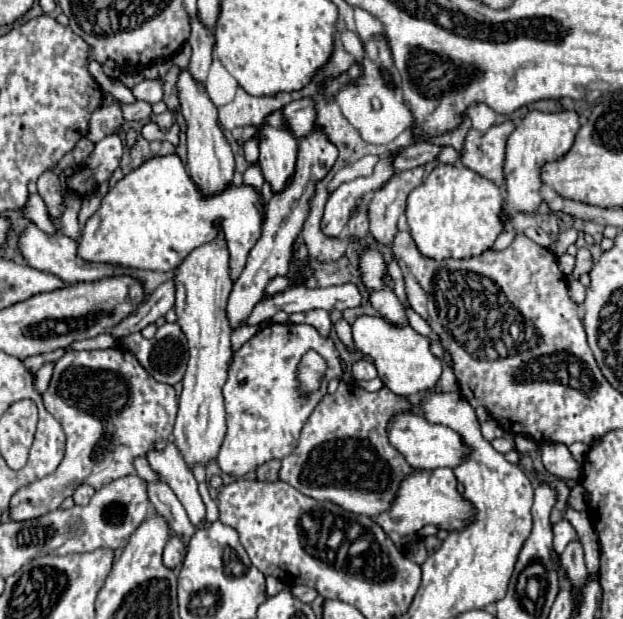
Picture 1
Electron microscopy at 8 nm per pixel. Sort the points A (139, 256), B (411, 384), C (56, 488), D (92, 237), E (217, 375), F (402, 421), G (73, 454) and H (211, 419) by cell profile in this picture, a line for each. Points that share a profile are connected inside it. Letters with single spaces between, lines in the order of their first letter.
A D
B
C G
E H
F

